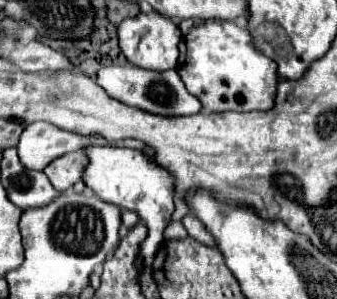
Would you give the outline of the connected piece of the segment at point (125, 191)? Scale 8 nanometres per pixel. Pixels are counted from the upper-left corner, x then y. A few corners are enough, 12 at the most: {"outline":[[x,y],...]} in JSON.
{"outline":[[85,145],[83,183],[147,225],[151,275],[175,211],[175,177],[143,151]]}

